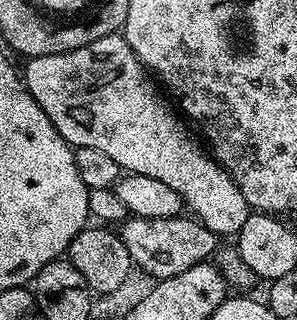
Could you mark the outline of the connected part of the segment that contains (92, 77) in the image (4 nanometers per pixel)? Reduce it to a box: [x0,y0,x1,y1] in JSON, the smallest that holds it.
[23,33,250,239]

